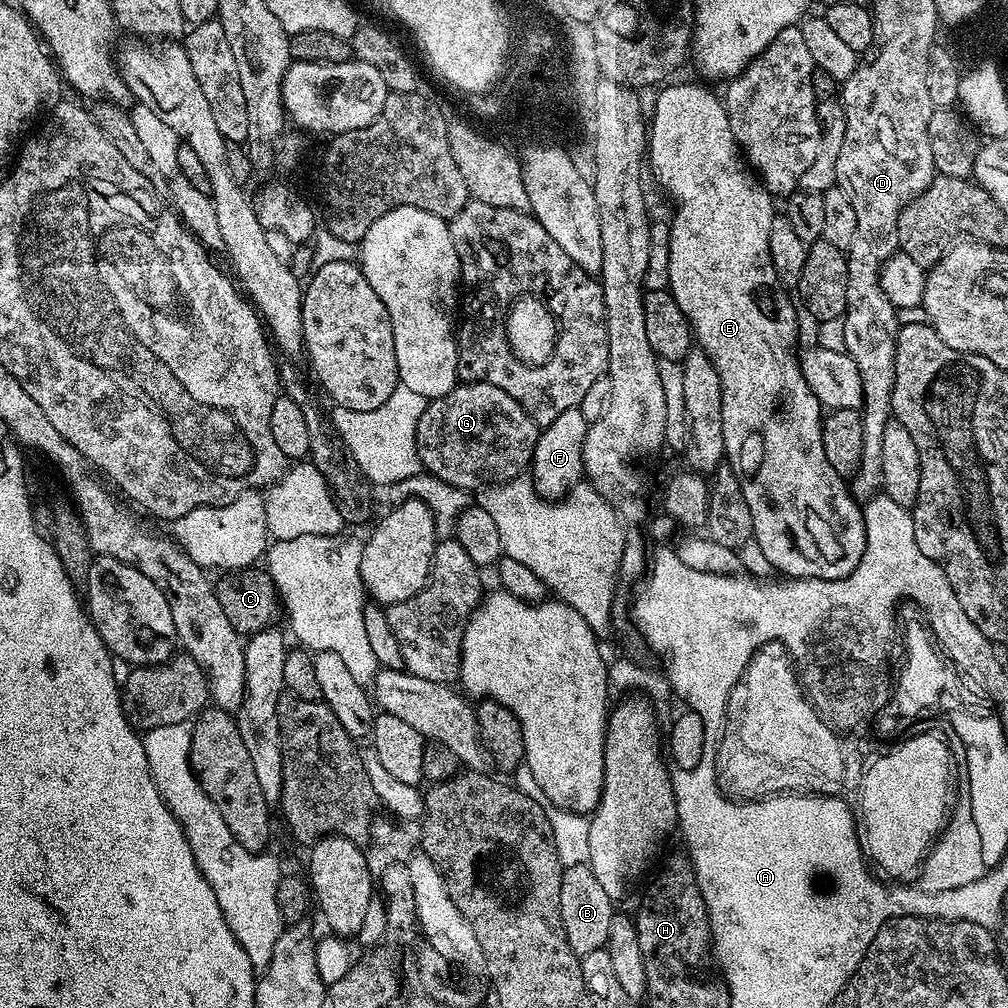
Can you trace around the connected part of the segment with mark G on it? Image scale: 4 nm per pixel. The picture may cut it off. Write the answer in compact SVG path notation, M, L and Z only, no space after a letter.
M460 382L445 396L428 401L428 408L418 418L416 449L421 469L450 486L476 490L525 475L540 433L532 415L510 398L506 390L489 384Z

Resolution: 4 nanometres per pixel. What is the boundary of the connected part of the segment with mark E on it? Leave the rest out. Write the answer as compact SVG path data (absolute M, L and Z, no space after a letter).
M672 84L669 88L661 87L656 96L656 109L650 116L650 131L648 134L647 159L652 159L652 168L660 179L660 184L668 188L672 200L676 203L676 217L672 220L672 237L666 248L668 280L667 287L672 297L678 302L682 314L688 319L694 333L697 345L710 358L714 370L720 379L720 401L722 402L722 442L727 467L732 468L736 475L738 486L742 490L742 498L746 498L746 506L750 506L750 518L754 518L754 544L760 547L764 560L772 568L777 568L780 574L797 580L841 580L846 578L862 562L862 554L866 550L866 526L864 525L864 510L861 501L852 494L849 481L830 466L826 459L826 450L822 450L822 405L810 390L806 378L800 369L796 344L796 308L788 301L789 293L778 283L776 271L770 258L770 226L774 209L772 193L764 189L757 173L746 163L740 145L736 143L730 130L730 118L724 109L724 101L715 96L708 88L700 84Z

